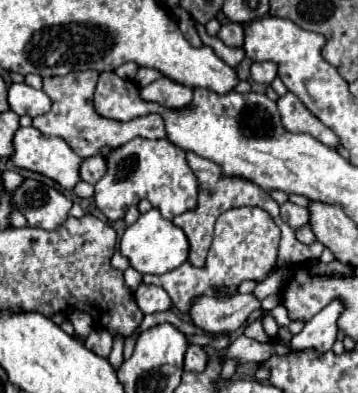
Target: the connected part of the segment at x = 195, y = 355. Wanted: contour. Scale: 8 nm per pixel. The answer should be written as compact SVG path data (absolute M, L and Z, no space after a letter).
M190 344L188 350L186 350L186 358L184 358L184 370L200 372L200 370L204 370L208 366L210 360L212 360L212 356L202 346Z

